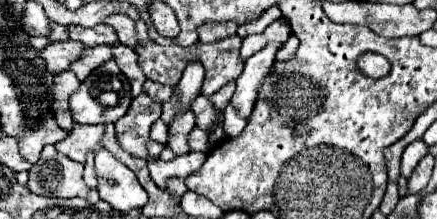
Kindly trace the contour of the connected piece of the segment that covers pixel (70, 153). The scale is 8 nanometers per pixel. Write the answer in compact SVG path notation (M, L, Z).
M75 124L75 130L71 130L63 142L57 142L55 148L67 158L85 164L87 152L97 152L99 148L103 148L101 144L103 134L105 134L105 124L93 124L93 126Z

